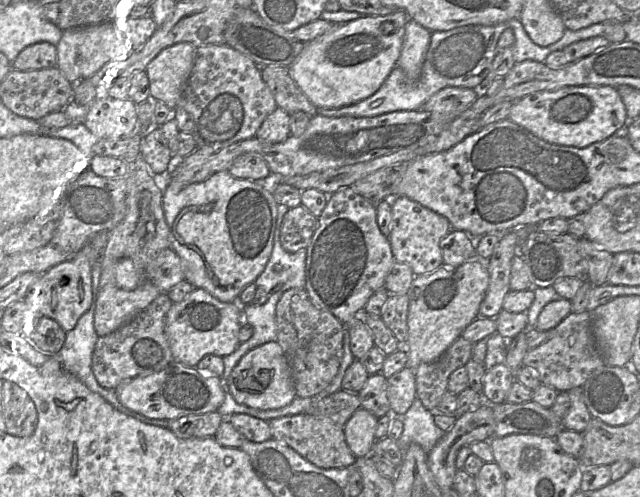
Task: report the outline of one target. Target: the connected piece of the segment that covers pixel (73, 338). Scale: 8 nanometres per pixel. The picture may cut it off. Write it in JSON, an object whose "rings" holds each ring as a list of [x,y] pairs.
{"rings":[[[101,260],[96,261],[92,265],[91,270],[91,299],[89,306],[87,309],[77,318],[75,321],[73,327],[67,331],[64,332],[64,341],[59,349],[58,353],[53,356],[57,356],[60,362],[63,365],[63,368],[73,374],[75,377],[77,377],[84,385],[86,385],[90,390],[93,392],[99,394],[101,397],[103,397],[107,402],[109,402],[111,405],[113,405],[119,412],[126,414],[128,416],[131,416],[143,423],[146,421],[146,417],[129,410],[124,405],[120,403],[120,401],[117,399],[116,395],[109,390],[109,388],[104,388],[99,385],[97,382],[93,371],[92,371],[92,354],[94,350],[94,346],[96,343],[96,340],[98,336],[95,333],[95,330],[93,328],[92,323],[92,315],[95,307],[96,297],[97,297],[97,291],[100,281],[100,275],[101,275]]]}

